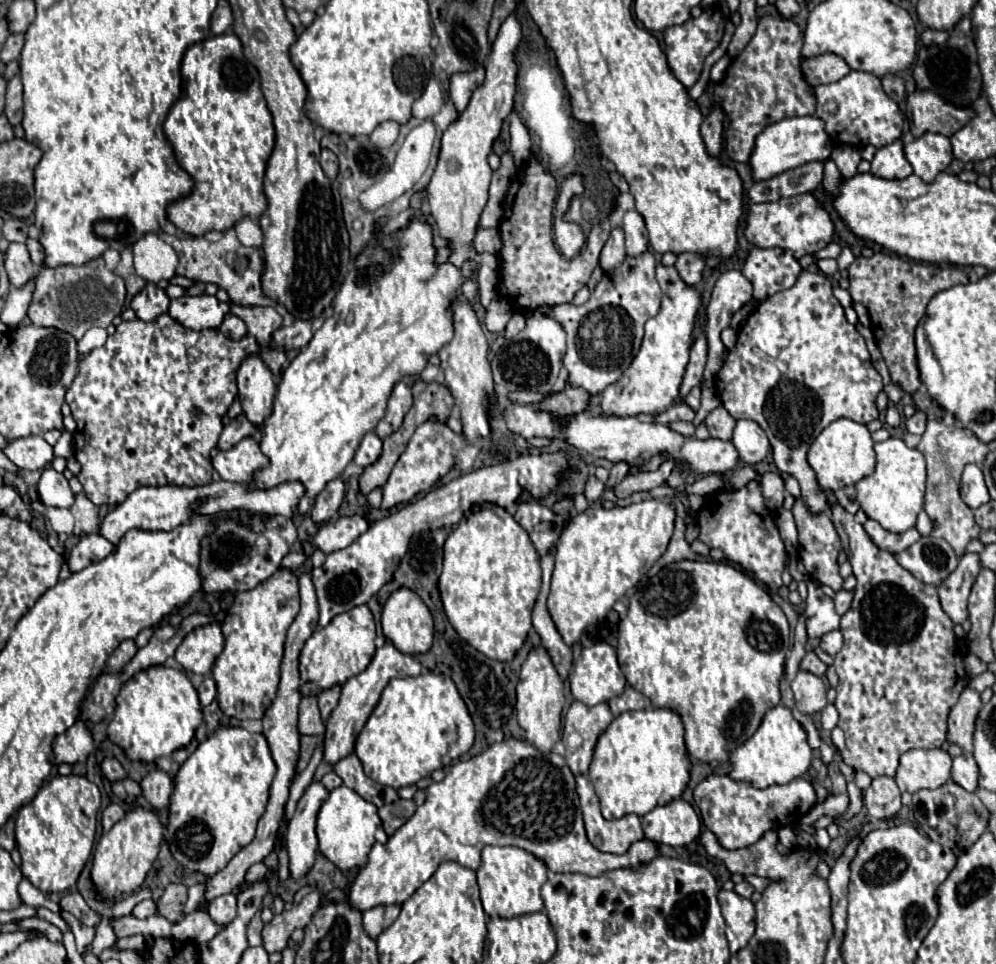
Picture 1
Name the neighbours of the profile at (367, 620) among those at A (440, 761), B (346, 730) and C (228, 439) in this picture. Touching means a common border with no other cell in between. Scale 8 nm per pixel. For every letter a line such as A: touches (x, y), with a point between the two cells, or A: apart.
A: apart
B: touches (364, 669)
C: apart

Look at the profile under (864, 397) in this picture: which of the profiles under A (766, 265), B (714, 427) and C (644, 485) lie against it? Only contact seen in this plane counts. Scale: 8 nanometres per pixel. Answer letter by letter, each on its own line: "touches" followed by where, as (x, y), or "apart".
A: touches (781, 289)
B: touches (729, 412)
C: apart

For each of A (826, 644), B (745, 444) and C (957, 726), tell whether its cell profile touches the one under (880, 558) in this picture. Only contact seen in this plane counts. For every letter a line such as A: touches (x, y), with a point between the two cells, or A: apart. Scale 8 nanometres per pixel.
A: touches (842, 642)
B: apart
C: touches (950, 709)

